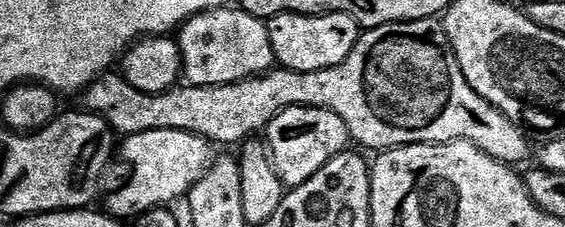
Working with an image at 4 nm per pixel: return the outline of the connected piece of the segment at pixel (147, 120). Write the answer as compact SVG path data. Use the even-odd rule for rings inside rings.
M436 18L407 20L405 24L380 24L377 28L361 31L360 41L354 46L354 50L350 50L346 62L326 70L295 72L276 66L262 76L246 78L242 82L226 86L177 86L162 94L142 94L134 90L134 86L130 86L130 82L126 82L123 75L112 75L105 74L88 85L82 96L83 107L95 116L102 117L113 132L124 138L150 130L182 130L201 136L216 146L240 146L249 138L263 133L268 123L282 110L294 107L328 108L338 114L342 122L346 122L349 137L355 143L357 140L361 149L387 150L400 148L403 144L445 144L465 140L478 146L478 150L490 154L490 158L501 160L509 166L520 166L528 156L529 137L524 129L510 122L510 118L506 118L490 102L483 100L472 89L470 82L466 82L458 66L458 58L444 32L444 25Z

